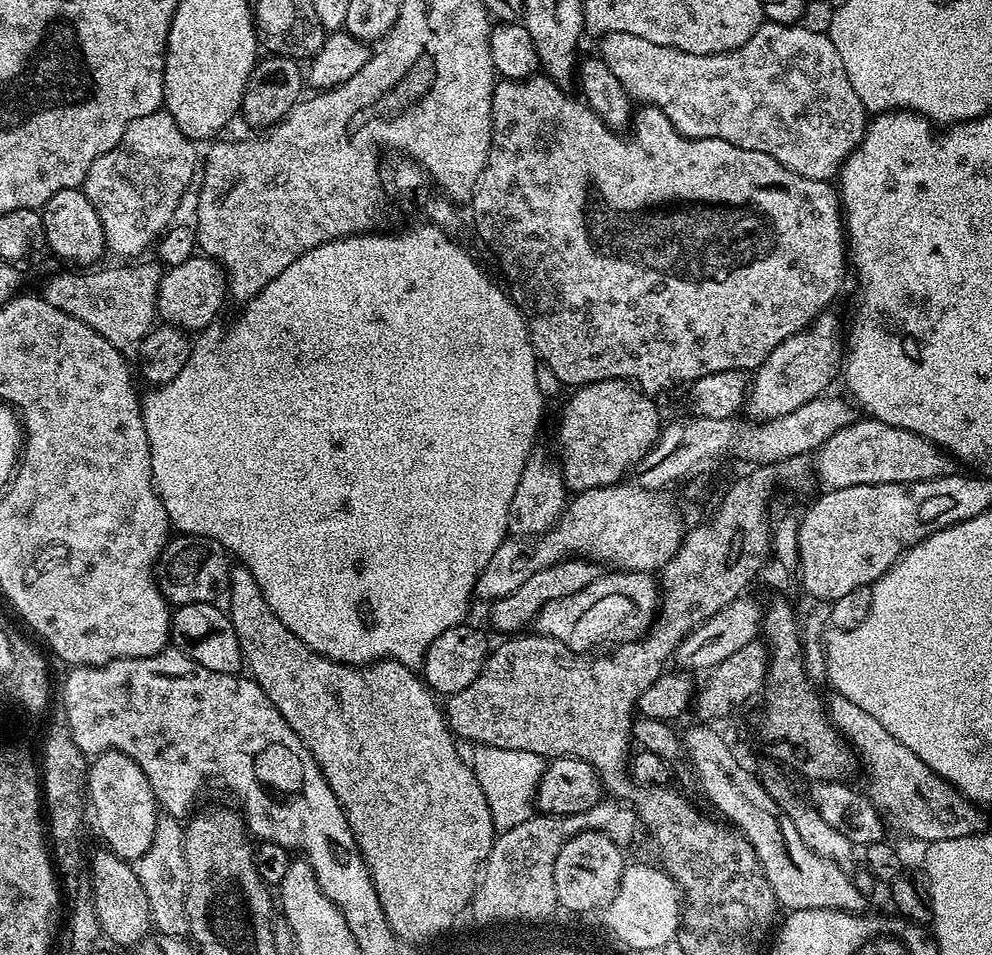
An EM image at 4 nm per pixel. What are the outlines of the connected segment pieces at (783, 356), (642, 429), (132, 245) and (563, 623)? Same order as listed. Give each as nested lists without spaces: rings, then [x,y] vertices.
[[[825,310],[812,321],[808,327],[803,328],[801,332],[795,332],[786,342],[774,346],[770,354],[755,369],[751,377],[748,394],[746,397],[746,412],[749,417],[757,421],[773,420],[782,414],[788,414],[790,410],[796,410],[806,402],[823,397],[829,391],[832,379],[839,377],[842,372],[842,361],[846,356],[846,344],[840,336],[840,320],[832,313],[832,310]]]
[[[595,380],[573,392],[576,393],[565,402],[560,412],[560,425],[556,428],[556,452],[560,455],[558,467],[564,475],[565,489],[578,493],[623,481],[624,471],[635,469],[640,459],[656,445],[662,427],[659,410],[637,385],[627,380]]]
[[[166,110],[146,114],[146,118],[138,118],[128,124],[126,134],[106,154],[102,154],[90,166],[86,174],[82,191],[94,206],[94,210],[102,222],[104,242],[109,253],[121,252],[124,258],[136,258],[143,248],[151,249],[154,241],[163,233],[164,229],[173,223],[172,215],[198,172],[198,156],[196,160],[197,145],[178,126]]]
[[[612,570],[609,573],[597,575],[582,590],[546,602],[535,616],[535,633],[550,636],[568,649],[585,654],[639,640],[651,627],[659,609],[659,583],[651,573],[644,571]]]

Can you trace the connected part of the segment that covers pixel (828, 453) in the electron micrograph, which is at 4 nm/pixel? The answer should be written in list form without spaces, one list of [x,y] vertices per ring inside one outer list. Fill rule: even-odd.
[[[856,418],[842,430],[835,432],[814,453],[814,476],[824,483],[825,489],[845,488],[846,486],[866,486],[867,484],[913,484],[926,482],[939,476],[951,476],[957,471],[958,464],[944,449],[931,444],[926,438],[905,428],[890,426],[881,420]]]

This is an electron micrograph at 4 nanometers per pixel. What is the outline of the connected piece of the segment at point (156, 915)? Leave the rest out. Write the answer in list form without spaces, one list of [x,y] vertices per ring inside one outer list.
[[[161,815],[156,821],[154,842],[150,850],[135,861],[134,869],[142,889],[146,892],[149,912],[155,931],[162,935],[183,937],[188,932],[188,918],[184,914],[184,895],[188,893],[188,867],[184,853],[185,825],[175,816]]]

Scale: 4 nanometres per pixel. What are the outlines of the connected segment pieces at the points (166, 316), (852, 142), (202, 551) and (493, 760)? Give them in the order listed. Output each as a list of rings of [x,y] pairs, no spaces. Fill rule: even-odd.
[[[203,254],[191,256],[186,262],[168,268],[160,277],[156,310],[165,325],[196,334],[213,327],[212,319],[226,301],[228,282],[226,273],[216,261]]]
[[[765,22],[753,34],[750,42],[746,42],[741,48],[735,48],[729,52],[719,52],[718,54],[690,54],[670,46],[658,46],[658,42],[646,42],[646,38],[638,38],[638,34],[609,32],[601,39],[604,41],[601,42],[598,52],[599,55],[604,57],[604,60],[610,66],[610,70],[614,70],[618,82],[622,82],[622,86],[626,86],[626,90],[632,95],[633,101],[643,102],[645,105],[662,110],[662,114],[666,114],[666,118],[670,118],[672,125],[683,136],[729,140],[734,146],[742,146],[746,150],[770,154],[770,158],[782,162],[782,166],[786,166],[803,176],[815,180],[831,181],[839,173],[840,167],[844,165],[844,159],[862,142],[864,130],[870,123],[870,113],[865,108],[862,98],[858,98],[858,94],[854,94],[854,86],[850,86],[850,78],[846,74],[846,66],[842,66],[842,57],[838,55],[838,50],[834,50],[834,42],[829,38],[827,31],[815,32],[812,28],[815,27],[805,26],[800,22],[795,24]]]
[[[176,534],[169,539],[156,561],[154,575],[156,584],[160,587],[169,605],[179,606],[194,602],[213,603],[219,592],[223,593],[230,583],[233,557],[227,548],[222,547],[217,540],[205,536],[186,536]]]
[[[480,746],[475,751],[472,760],[470,756],[470,767],[476,773],[478,782],[486,794],[492,825],[498,830],[503,830],[525,822],[534,812],[536,789],[546,767],[545,761],[538,753],[526,750]]]

